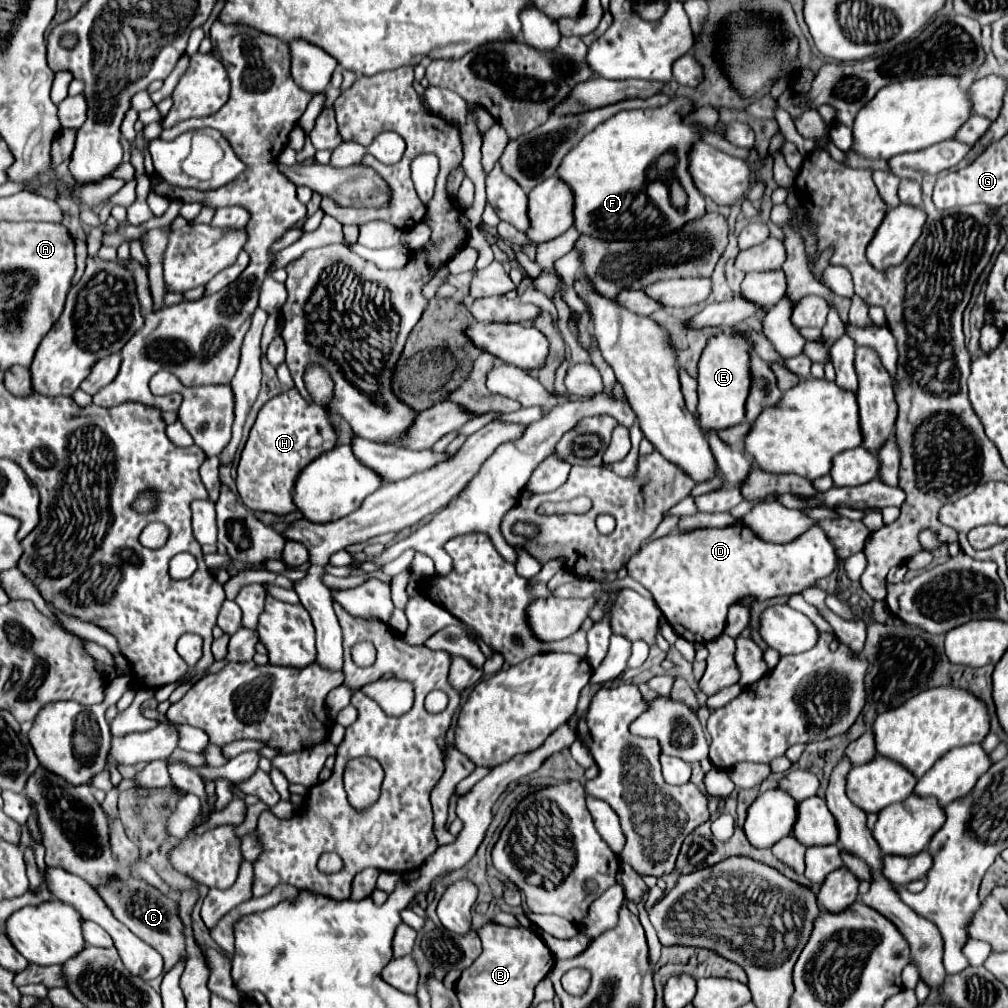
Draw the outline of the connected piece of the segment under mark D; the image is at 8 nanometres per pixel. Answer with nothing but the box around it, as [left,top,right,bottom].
[627,525,835,643]

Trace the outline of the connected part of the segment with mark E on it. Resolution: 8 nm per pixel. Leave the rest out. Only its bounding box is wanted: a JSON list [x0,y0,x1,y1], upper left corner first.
[697,333,749,431]

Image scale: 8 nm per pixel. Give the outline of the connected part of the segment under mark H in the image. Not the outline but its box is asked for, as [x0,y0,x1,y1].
[235,365,337,515]

